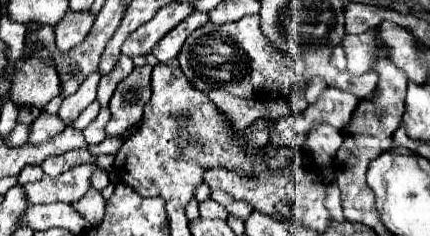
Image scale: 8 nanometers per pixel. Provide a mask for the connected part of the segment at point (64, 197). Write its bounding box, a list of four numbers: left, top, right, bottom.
[24,165,96,205]

